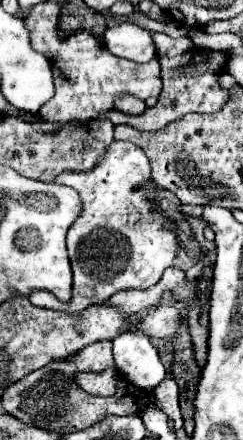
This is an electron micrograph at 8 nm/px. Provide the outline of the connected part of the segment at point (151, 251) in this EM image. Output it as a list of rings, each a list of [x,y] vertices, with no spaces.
[[[112,141],[108,145],[108,151],[104,153],[104,159],[94,169],[84,171],[84,173],[74,173],[74,171],[60,173],[54,179],[54,183],[72,187],[74,191],[78,191],[78,195],[82,199],[82,211],[80,211],[78,219],[72,223],[72,227],[68,229],[68,237],[66,237],[68,255],[70,255],[72,271],[74,271],[72,301],[63,303],[50,292],[34,291],[29,297],[33,305],[67,313],[78,313],[90,305],[104,303],[118,291],[148,289],[162,279],[164,269],[168,269],[176,257],[178,241],[176,241],[176,235],[164,227],[166,217],[152,207],[156,189],[152,187],[148,157],[144,155],[144,151],[140,151],[140,147],[136,147],[128,141]]]

